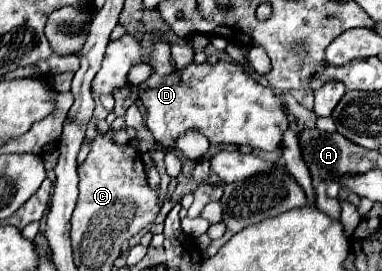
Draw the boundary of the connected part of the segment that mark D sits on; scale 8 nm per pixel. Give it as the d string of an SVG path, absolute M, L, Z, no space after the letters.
M157 40L153 44L153 50L149 54L149 66L151 76L139 86L139 100L143 102L147 110L147 128L153 132L155 140L165 150L175 150L175 142L181 134L187 130L199 130L211 144L231 144L231 146L251 146L257 150L273 152L281 146L281 136L289 128L287 120L287 108L285 102L273 92L273 88L259 84L245 66L235 64L231 60L219 60L217 64L197 64L191 62L183 70L175 68L175 62L171 58L171 46L167 42Z

